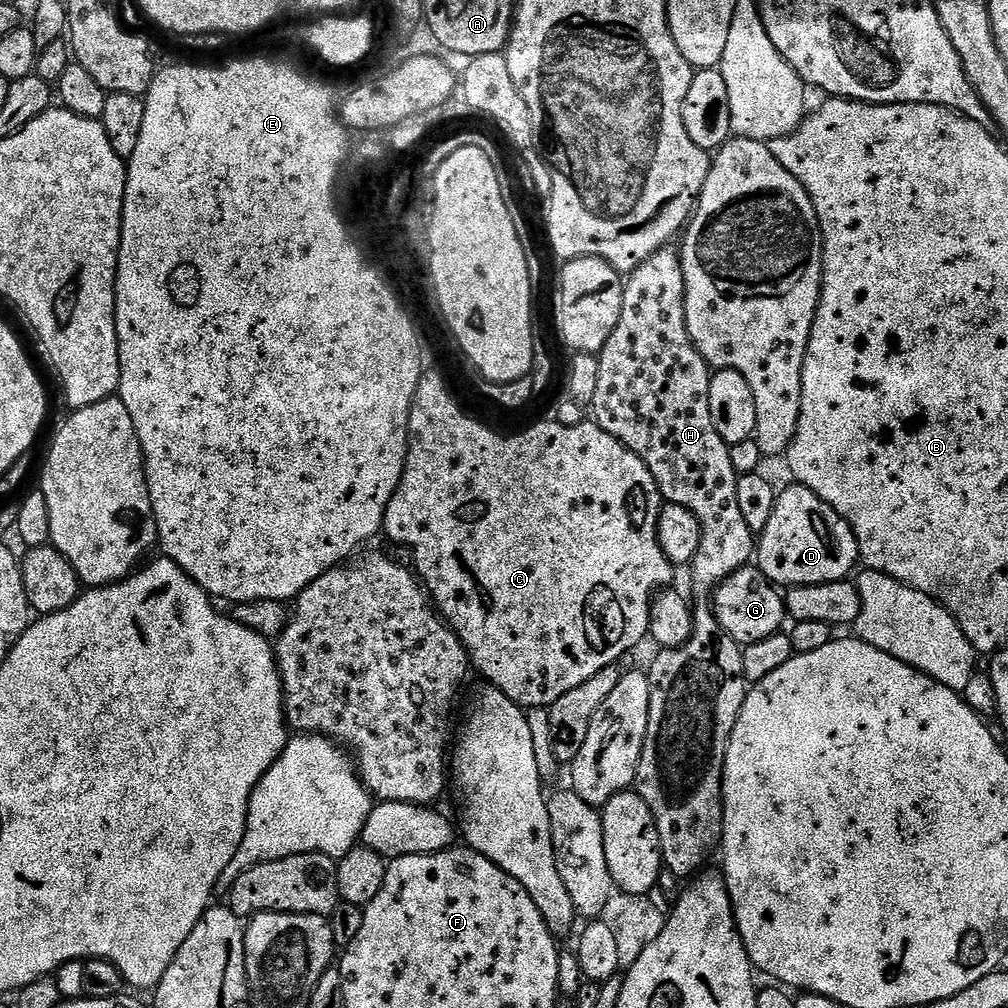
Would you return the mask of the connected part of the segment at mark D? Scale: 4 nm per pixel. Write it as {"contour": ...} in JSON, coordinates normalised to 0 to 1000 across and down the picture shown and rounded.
{"contour":[[[789,478],[783,481],[783,484],[773,485],[768,498],[768,510],[764,510],[760,526],[752,529],[748,556],[754,568],[765,579],[779,584],[842,574],[853,560],[847,526],[823,501],[815,498],[808,486]]]}

